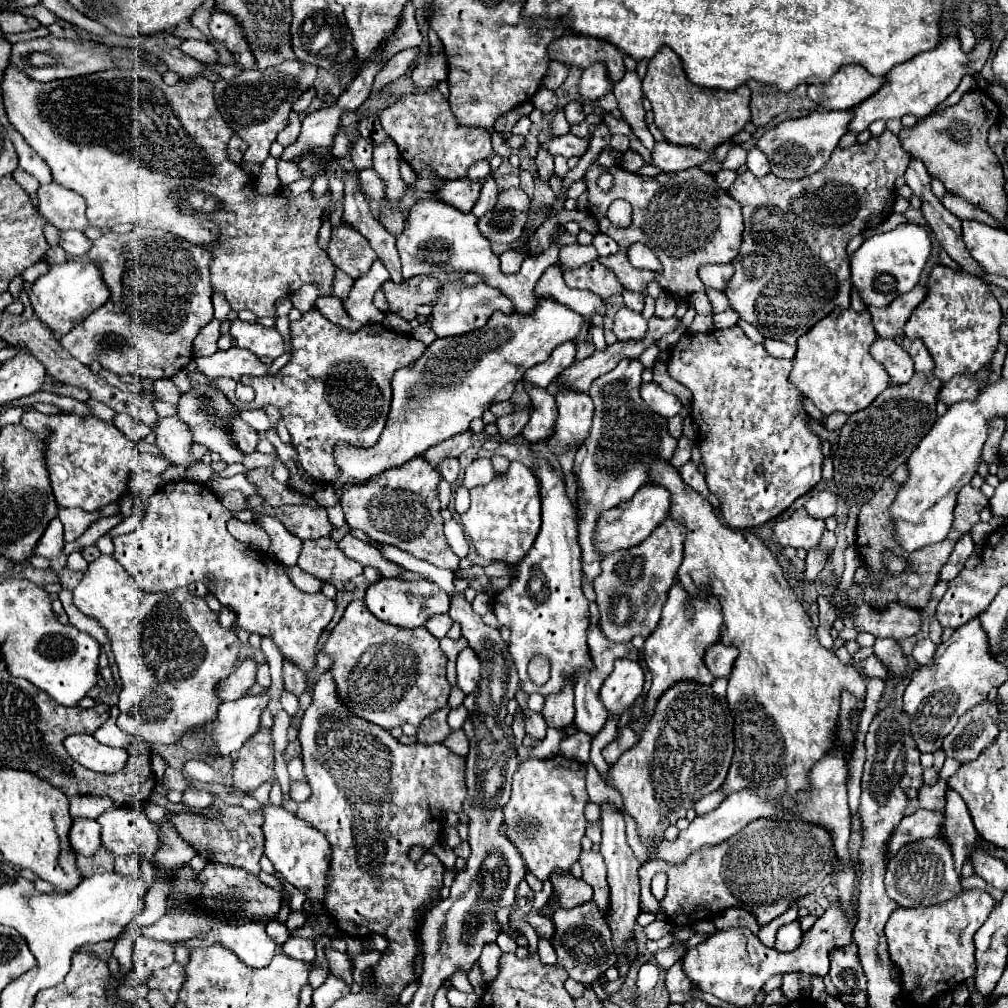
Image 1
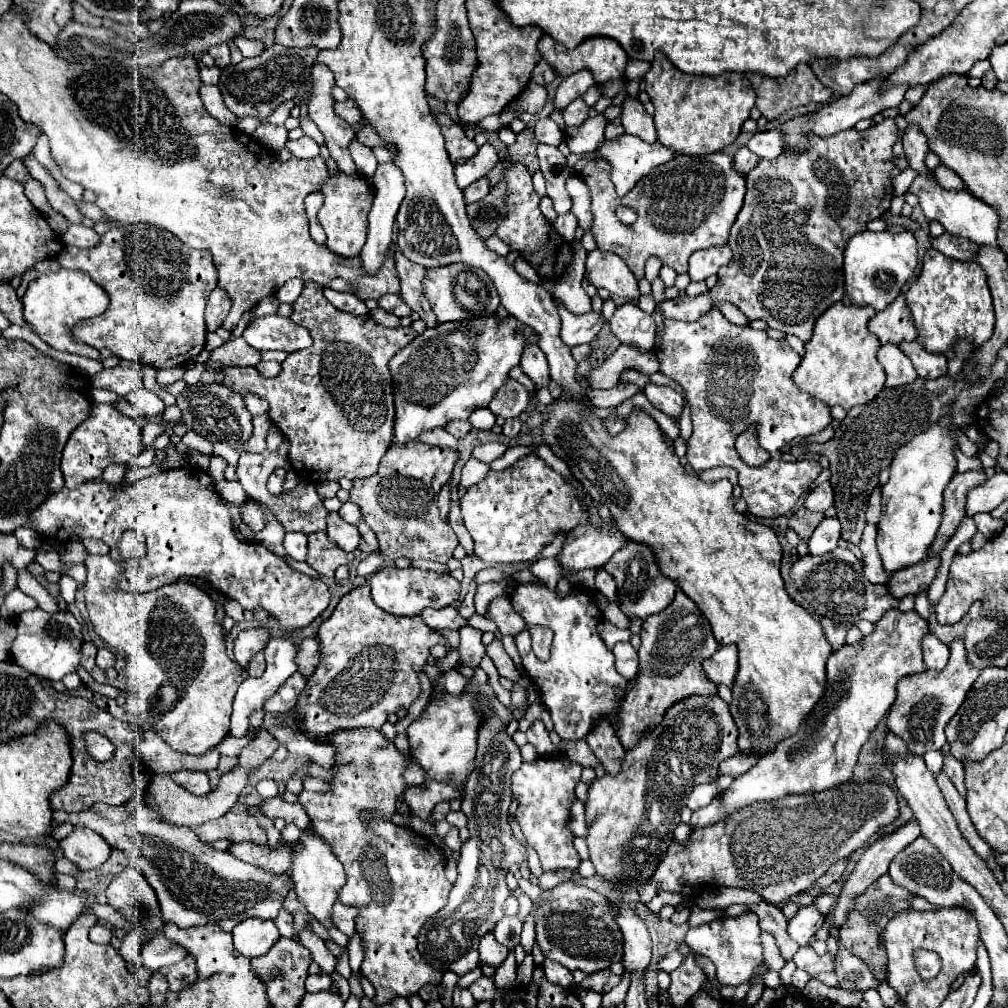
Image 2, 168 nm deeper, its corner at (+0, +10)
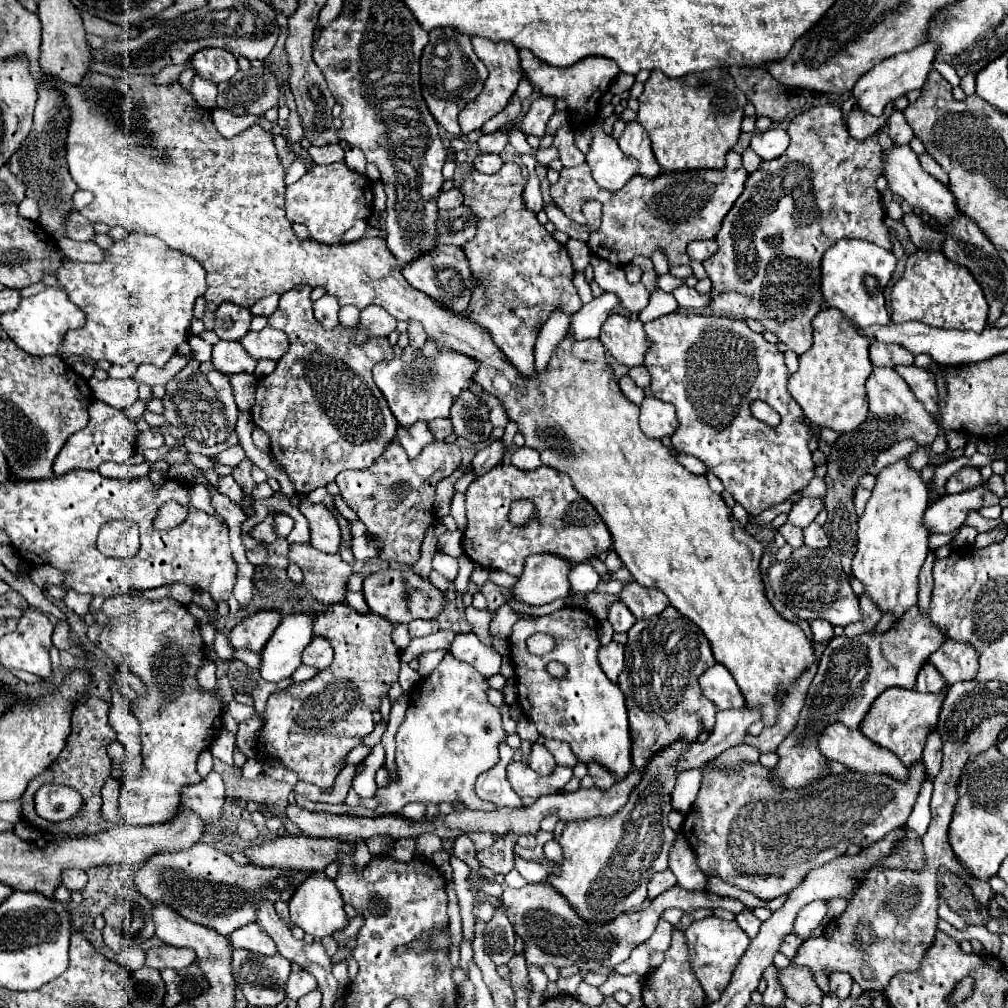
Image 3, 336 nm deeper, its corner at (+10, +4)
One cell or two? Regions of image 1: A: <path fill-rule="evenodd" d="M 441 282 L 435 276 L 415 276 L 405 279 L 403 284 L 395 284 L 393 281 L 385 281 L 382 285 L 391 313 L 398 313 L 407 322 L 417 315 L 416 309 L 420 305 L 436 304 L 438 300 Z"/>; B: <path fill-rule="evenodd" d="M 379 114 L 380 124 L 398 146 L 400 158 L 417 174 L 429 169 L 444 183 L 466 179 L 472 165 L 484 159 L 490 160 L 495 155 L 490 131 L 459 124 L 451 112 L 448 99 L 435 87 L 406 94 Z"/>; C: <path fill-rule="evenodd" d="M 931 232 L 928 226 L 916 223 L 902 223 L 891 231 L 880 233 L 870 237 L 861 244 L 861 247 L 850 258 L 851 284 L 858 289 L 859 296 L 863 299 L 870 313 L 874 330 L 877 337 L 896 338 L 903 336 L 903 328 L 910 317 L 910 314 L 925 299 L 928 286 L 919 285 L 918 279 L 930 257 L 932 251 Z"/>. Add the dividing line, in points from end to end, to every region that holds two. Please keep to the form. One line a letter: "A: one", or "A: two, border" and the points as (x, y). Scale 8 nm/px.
A: one
B: one
C: two, border (917, 284), (910, 290), (896, 296), (883, 307), (867, 306)

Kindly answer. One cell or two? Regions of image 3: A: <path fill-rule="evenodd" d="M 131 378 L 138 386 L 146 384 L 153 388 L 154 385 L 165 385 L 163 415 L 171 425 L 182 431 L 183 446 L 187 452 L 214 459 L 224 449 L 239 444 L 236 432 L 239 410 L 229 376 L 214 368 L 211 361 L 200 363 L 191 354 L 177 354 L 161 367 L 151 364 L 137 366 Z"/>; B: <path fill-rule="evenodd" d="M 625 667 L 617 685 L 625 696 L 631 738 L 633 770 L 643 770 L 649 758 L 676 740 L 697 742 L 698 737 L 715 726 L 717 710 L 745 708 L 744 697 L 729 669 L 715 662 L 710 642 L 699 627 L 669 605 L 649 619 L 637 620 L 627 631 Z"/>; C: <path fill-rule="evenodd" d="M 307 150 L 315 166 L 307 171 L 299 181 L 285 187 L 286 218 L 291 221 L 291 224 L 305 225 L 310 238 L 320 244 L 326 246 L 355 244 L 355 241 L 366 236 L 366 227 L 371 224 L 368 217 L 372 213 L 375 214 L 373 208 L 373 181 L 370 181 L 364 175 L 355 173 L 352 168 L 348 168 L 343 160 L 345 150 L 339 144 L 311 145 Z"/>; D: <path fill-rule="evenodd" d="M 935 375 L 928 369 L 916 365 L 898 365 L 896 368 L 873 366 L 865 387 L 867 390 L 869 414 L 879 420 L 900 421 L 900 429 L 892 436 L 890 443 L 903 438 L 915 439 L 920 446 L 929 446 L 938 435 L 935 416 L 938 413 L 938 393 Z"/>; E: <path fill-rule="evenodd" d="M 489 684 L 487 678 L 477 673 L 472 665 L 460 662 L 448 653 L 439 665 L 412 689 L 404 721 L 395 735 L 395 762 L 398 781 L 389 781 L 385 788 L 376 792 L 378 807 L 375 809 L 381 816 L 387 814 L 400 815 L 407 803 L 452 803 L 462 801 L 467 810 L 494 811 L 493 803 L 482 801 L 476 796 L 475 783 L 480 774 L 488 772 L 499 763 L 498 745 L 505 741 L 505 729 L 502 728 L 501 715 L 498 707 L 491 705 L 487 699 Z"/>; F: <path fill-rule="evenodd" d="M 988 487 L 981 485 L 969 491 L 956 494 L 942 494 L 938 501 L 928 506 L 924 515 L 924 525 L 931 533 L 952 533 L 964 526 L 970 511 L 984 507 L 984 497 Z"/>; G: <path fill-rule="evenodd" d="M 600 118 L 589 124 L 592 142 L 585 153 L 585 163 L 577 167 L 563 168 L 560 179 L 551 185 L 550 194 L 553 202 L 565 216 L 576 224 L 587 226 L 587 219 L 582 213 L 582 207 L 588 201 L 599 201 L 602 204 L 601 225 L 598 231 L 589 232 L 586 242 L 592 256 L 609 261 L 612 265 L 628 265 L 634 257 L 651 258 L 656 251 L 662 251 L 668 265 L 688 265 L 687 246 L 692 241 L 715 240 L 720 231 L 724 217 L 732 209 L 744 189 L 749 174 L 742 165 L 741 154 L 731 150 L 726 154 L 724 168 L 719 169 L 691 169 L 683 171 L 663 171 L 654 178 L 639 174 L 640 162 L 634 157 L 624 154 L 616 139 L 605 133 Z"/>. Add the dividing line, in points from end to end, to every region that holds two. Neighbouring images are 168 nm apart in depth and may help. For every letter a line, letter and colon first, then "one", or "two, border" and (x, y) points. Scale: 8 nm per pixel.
A: two, border (192, 359), (178, 372), (165, 386)
B: two, border (714, 661), (697, 678), (697, 683), (701, 692), (717, 709)
C: two, border (342, 160), (331, 161), (327, 164), (315, 164)
D: two, border (895, 368), (894, 370), (908, 385), (915, 398), (934, 416)
E: one
F: one
G: two, border (585, 161), (590, 170), (591, 177), (609, 192), (618, 191), (638, 174)

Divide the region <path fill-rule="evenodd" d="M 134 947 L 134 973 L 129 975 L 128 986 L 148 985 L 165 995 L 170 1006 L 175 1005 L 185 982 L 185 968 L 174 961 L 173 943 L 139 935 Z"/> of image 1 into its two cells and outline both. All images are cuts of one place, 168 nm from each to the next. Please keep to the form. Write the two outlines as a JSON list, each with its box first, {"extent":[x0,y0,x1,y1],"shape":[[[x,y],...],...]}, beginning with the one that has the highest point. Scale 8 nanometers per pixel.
[{"extent":[128,935,175,986],"shape":[[[139,935],[134,947],[134,973],[129,975],[128,986],[146,982],[154,972],[175,963],[173,943]]]},{"extent":[145,963,185,1006],"shape":[[[178,963],[154,972],[145,982],[149,990],[156,990],[165,995],[170,1006],[175,1005],[185,982],[185,968]]]}]

